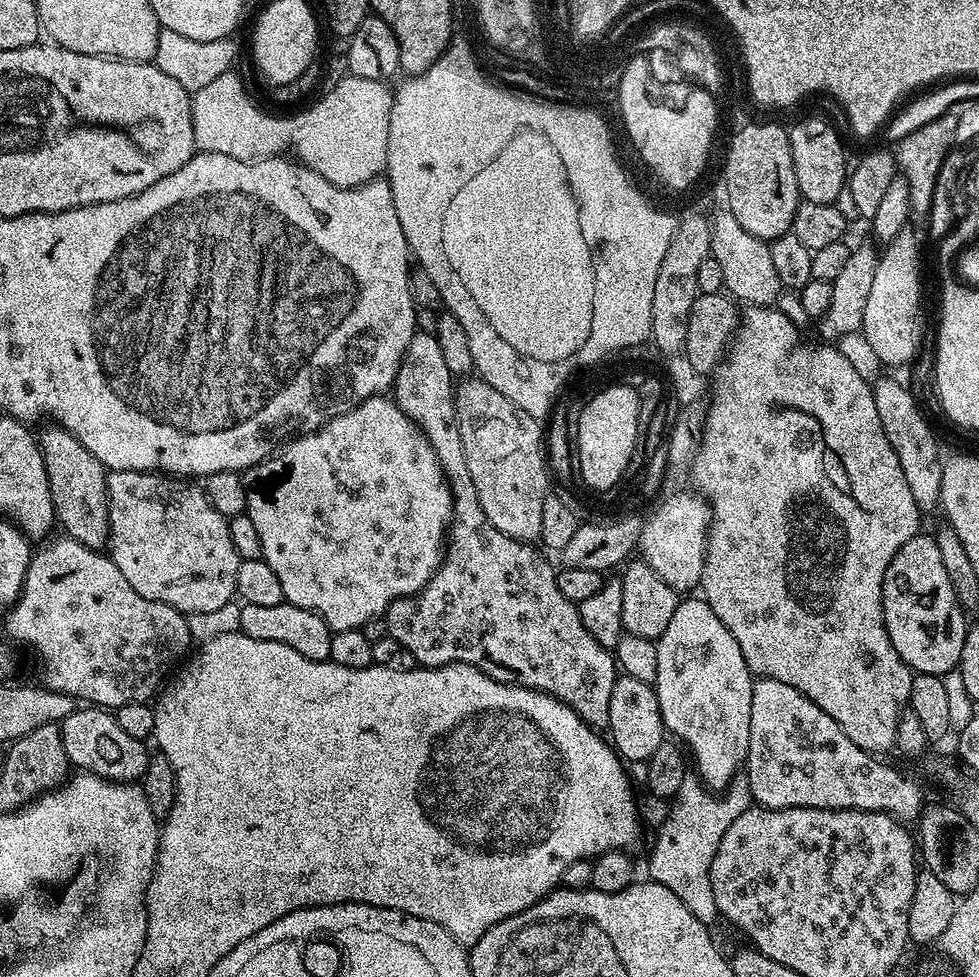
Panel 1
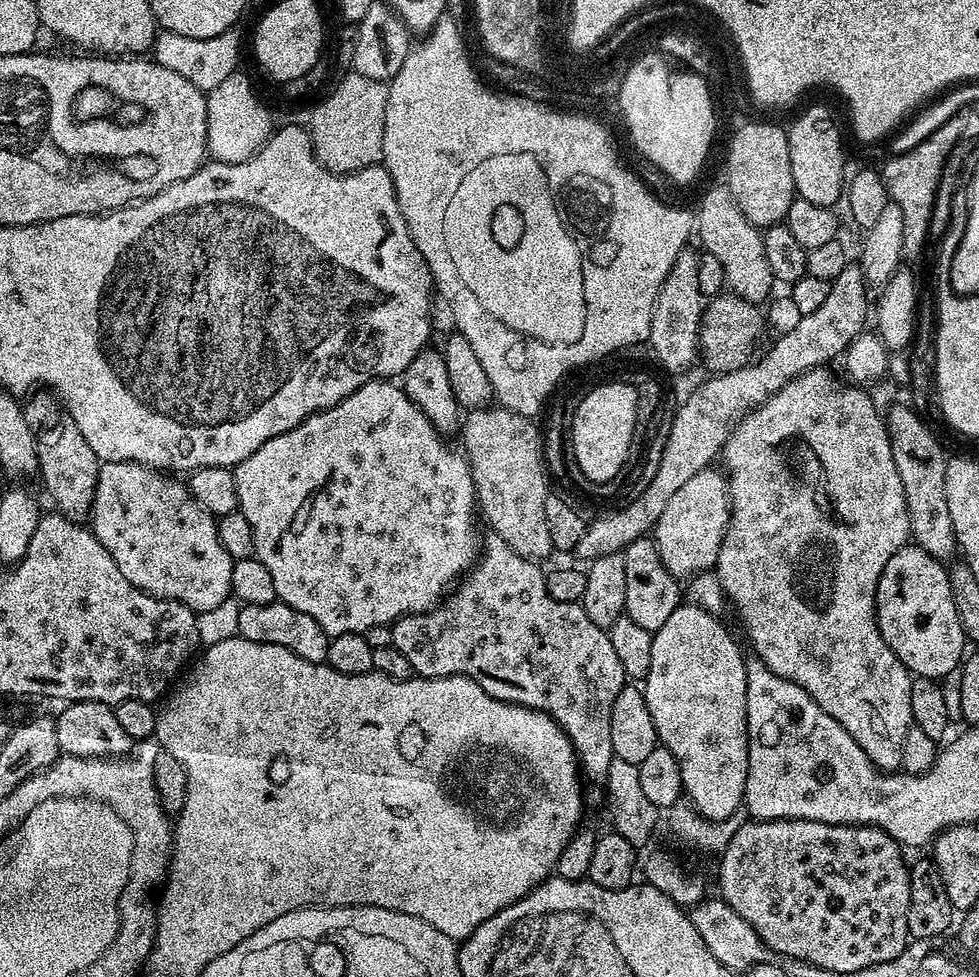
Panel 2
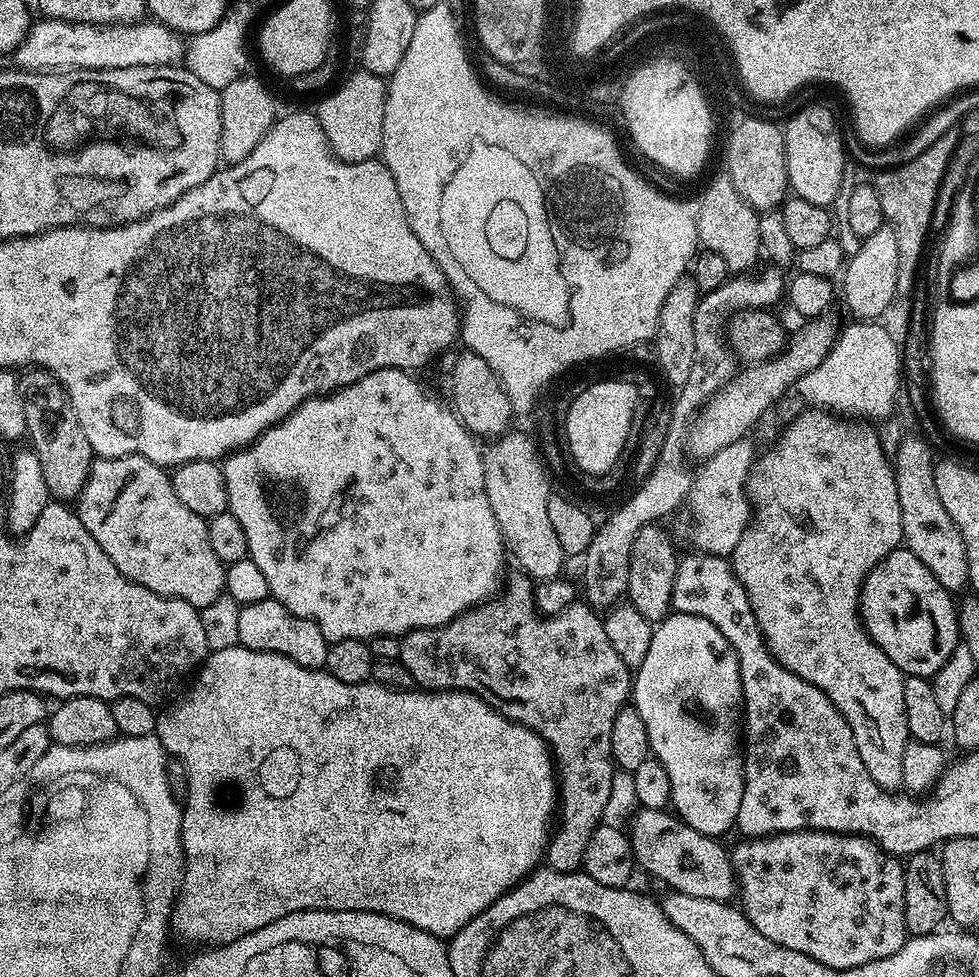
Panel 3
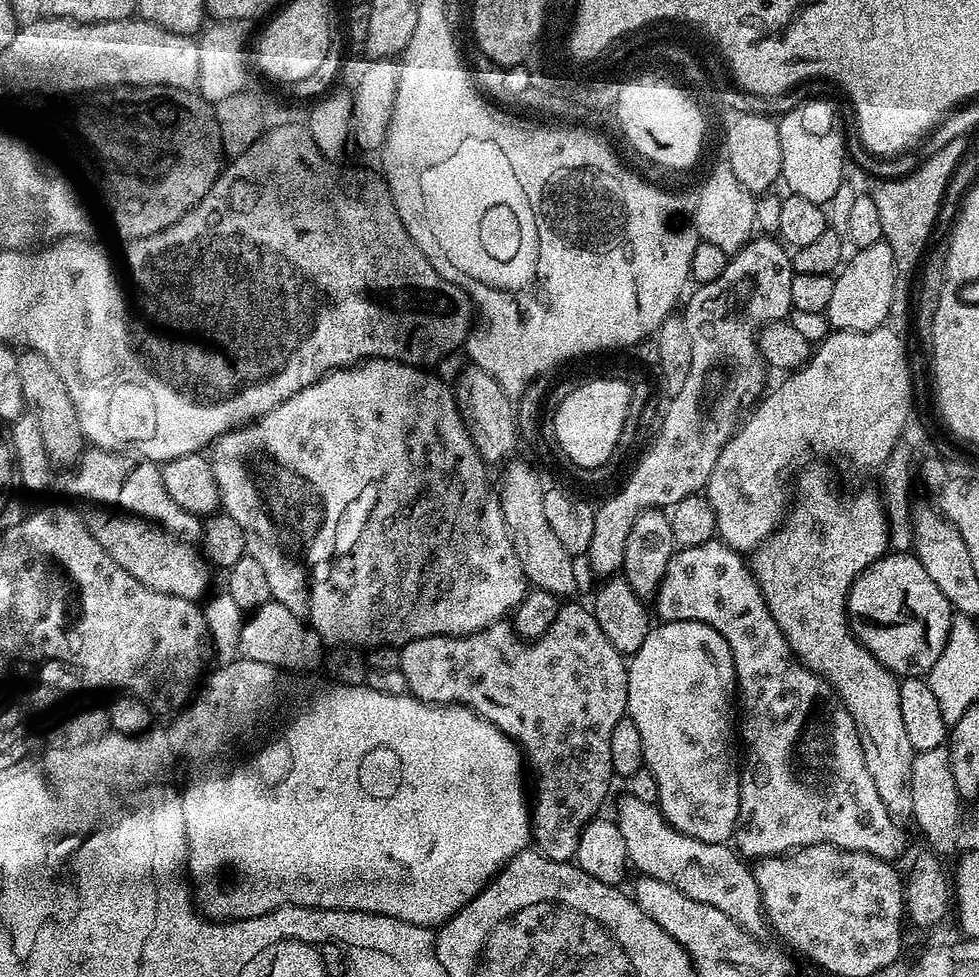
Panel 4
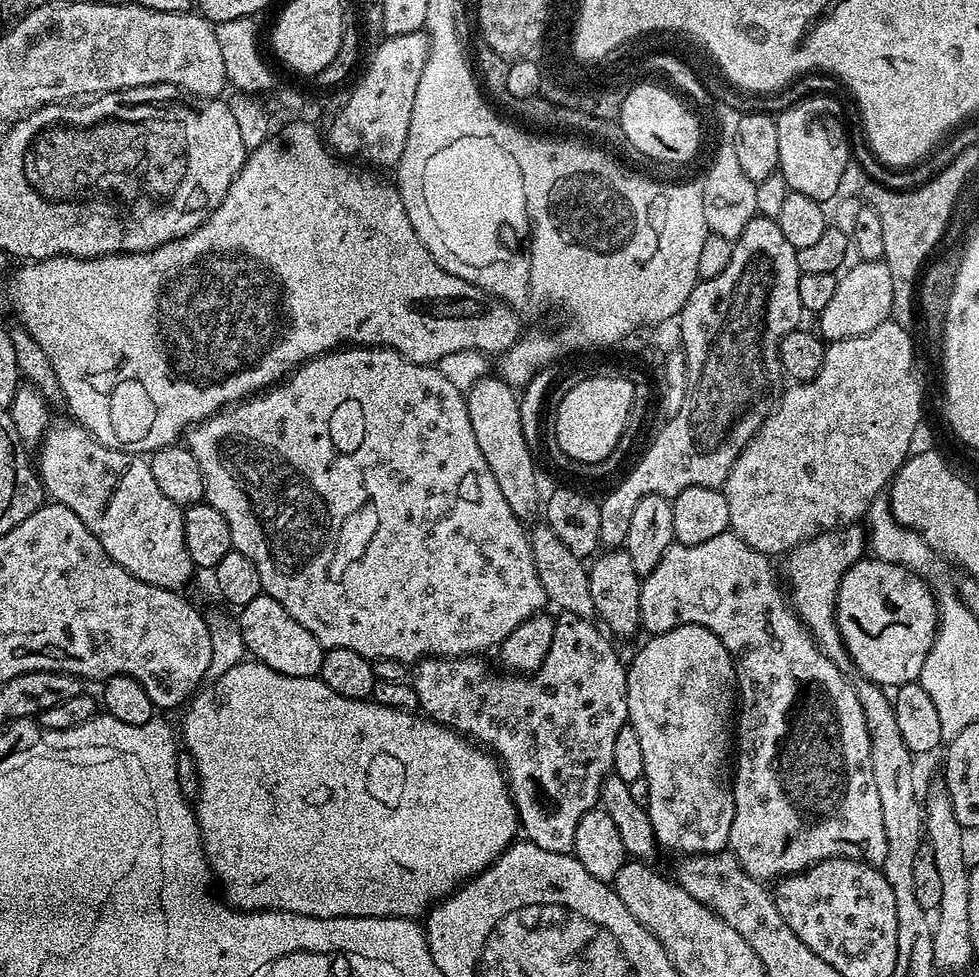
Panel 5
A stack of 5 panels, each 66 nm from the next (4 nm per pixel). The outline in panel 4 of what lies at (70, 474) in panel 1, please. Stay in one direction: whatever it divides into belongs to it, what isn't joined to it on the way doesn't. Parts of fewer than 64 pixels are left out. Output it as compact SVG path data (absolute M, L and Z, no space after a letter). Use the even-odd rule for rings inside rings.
M21 351L16 357L18 362L18 378L22 381L22 394L31 415L36 417L38 430L42 430L42 438L46 442L46 454L54 466L71 465L80 459L86 451L84 431L78 422L78 414L74 410L74 402L70 402L70 394L66 382L62 382L62 374L42 358L37 352Z

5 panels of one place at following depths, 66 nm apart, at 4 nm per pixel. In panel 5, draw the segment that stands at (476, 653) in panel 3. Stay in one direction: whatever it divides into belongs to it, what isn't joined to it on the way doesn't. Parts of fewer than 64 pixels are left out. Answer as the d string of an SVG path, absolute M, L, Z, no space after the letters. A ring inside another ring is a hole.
M566 612L556 620L554 638L550 642L550 654L546 654L546 662L542 662L542 666L537 672L492 676L487 662L479 655L441 656L439 658L425 658L419 661L415 665L414 675L410 680L412 688L417 692L418 702L420 703L419 711L427 719L433 720L435 724L442 725L443 728L451 728L452 731L459 732L462 736L467 736L469 740L483 746L499 760L500 767L504 770L504 778L508 782L508 790L511 792L512 800L516 804L519 827L522 829L523 835L524 832L528 835L525 836L527 843L542 846L542 850L572 852L574 834L578 834L578 822L582 822L582 816L591 808L599 805L602 782L612 772L614 738L618 738L618 730L622 730L622 726L628 723L628 669L625 661L620 661L620 656L616 653L616 648L611 642L613 643L592 620Z

